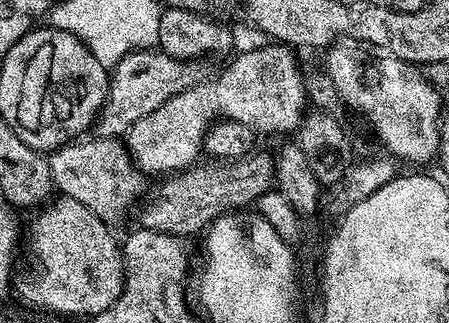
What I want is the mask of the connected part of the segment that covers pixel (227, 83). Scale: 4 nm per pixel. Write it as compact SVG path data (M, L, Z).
M280 42L241 52L230 62L229 69L214 80L201 80L183 90L183 94L175 94L159 110L147 114L147 118L139 118L127 133L127 147L134 164L146 174L172 174L198 163L200 156L197 155L202 155L209 125L219 120L243 122L243 126L257 134L296 133L307 113L307 97L303 69L292 54Z

